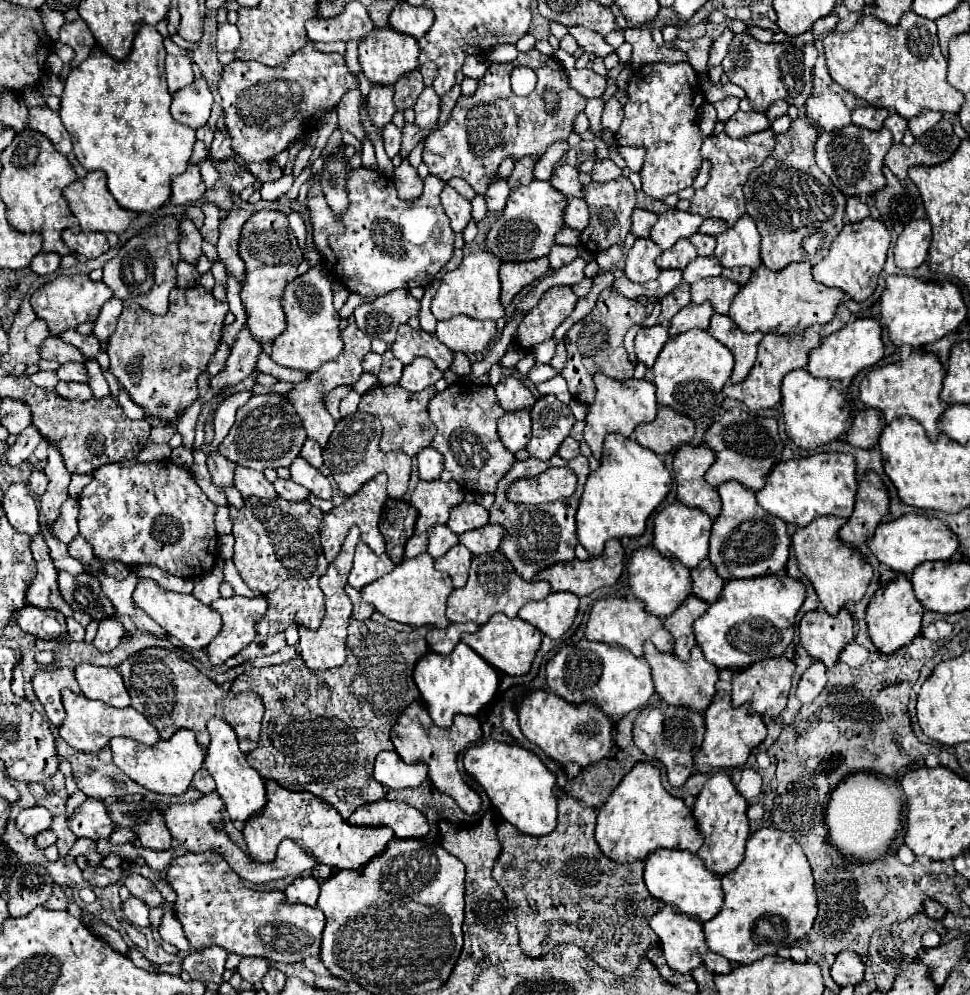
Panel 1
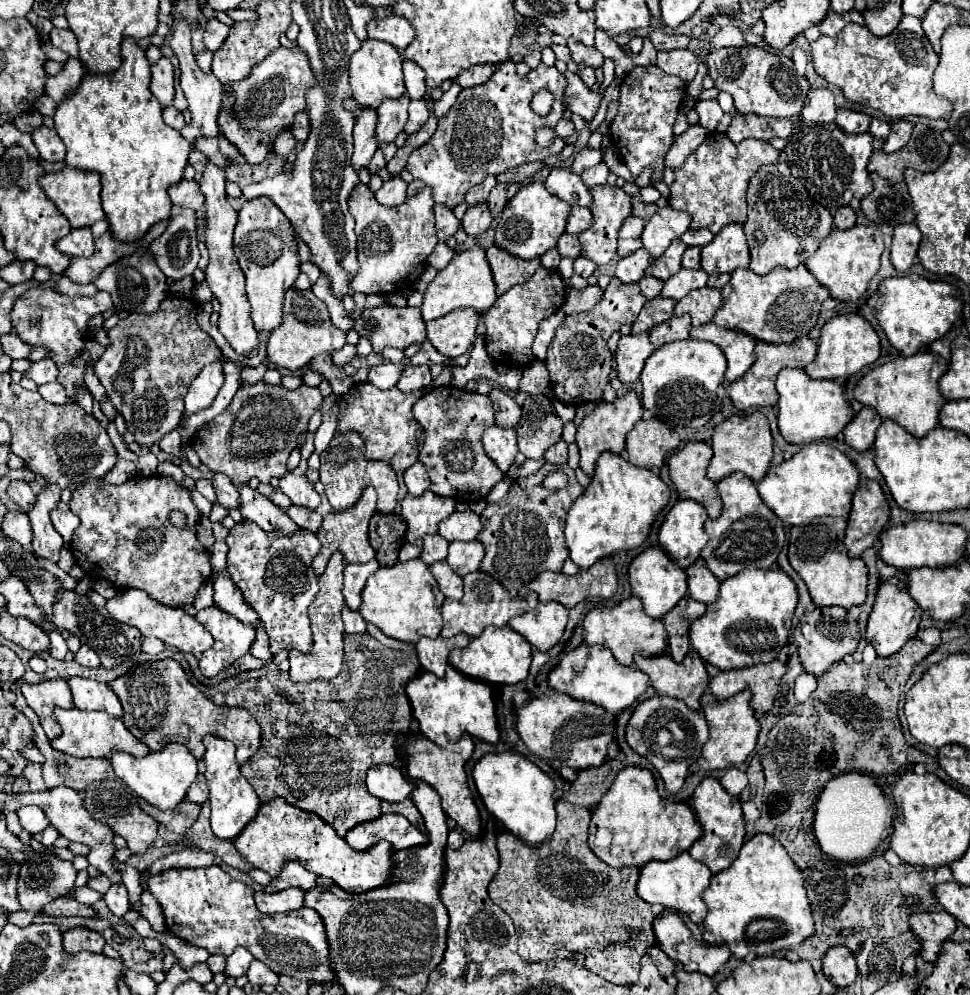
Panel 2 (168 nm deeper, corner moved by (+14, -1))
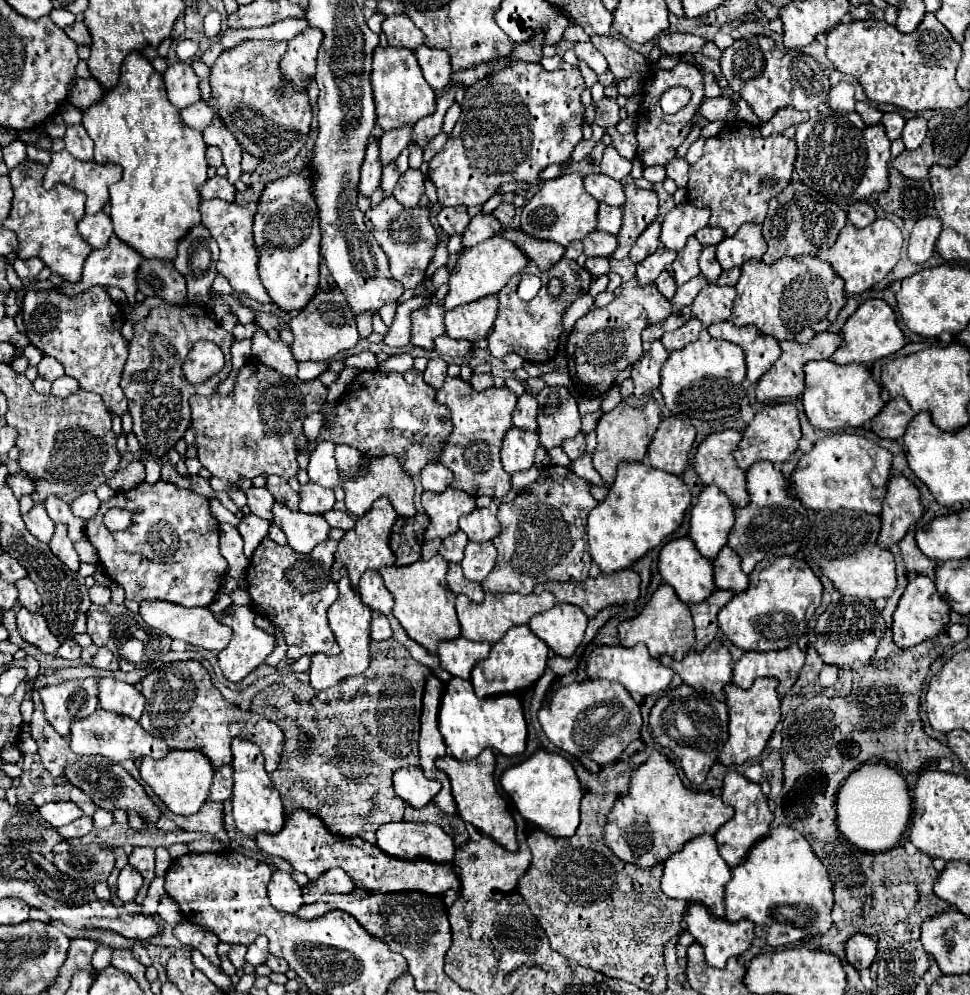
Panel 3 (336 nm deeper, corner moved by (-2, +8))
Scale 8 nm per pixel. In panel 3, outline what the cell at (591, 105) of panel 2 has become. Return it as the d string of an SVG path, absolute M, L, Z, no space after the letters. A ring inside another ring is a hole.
M604 96L598 104L596 104L596 120L594 120L598 126L602 128L608 128L608 126L616 126L620 122L618 118L618 104L616 104L616 98L608 98Z

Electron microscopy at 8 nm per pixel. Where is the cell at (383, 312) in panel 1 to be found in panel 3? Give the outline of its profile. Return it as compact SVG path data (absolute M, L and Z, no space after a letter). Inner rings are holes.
M432 302L424 308L418 308L410 314L412 322L411 343L430 350L434 338L444 334L444 308L438 302Z

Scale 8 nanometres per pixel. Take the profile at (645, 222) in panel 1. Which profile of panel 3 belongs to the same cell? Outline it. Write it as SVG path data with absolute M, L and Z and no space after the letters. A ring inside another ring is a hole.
M652 222L642 234L640 238L634 242L632 250L630 250L630 258L632 262L642 262L646 256L650 256L656 248L660 246L660 222Z

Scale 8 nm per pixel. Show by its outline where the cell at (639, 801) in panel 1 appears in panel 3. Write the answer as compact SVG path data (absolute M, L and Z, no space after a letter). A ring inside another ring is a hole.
M652 752L650 758L632 772L628 794L614 802L604 826L604 842L620 860L640 868L652 868L670 854L680 852L688 840L702 834L714 836L732 816L734 810L728 808L720 796L686 788L676 766L664 754Z

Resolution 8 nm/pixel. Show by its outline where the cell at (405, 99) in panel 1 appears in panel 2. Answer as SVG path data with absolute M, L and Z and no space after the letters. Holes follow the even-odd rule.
M408 97L400 99L386 99L378 107L378 123L376 123L376 141L378 147L384 143L394 143L398 133L404 129L406 119L408 119Z

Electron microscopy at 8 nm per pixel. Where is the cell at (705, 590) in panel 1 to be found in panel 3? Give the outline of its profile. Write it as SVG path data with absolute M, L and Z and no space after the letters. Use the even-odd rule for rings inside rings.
M724 546L720 554L712 560L712 566L714 566L716 588L730 590L734 594L748 588L748 576L740 570L740 558L732 548Z

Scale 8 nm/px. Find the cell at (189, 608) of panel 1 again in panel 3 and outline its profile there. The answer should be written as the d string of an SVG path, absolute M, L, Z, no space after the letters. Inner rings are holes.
M142 600L140 602L140 616L148 626L158 628L160 632L168 634L170 638L184 640L192 646L206 648L206 650L218 650L220 652L232 638L232 628L220 624L208 608L184 608L180 604L164 602L164 600Z

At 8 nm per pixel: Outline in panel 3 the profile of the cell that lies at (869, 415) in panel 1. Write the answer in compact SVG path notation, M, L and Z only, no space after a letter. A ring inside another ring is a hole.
M890 398L880 414L872 420L872 432L880 438L888 440L898 440L906 432L908 420L912 420L914 412L912 408L904 402L904 398Z

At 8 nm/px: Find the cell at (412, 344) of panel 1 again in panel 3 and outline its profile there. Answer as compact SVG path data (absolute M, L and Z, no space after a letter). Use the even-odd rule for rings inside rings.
M438 336L434 340L434 350L440 354L440 356L452 356L452 358L462 358L466 354L470 354L472 350L472 344L470 342L464 342L464 340L454 340L454 338L448 338L448 336Z

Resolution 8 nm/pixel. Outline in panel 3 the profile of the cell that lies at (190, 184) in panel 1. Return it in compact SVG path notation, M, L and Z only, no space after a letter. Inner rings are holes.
M224 176L208 178L208 180L200 186L200 196L202 196L202 200L220 198L220 200L232 202L232 200L234 200L234 192L236 192L236 188L234 188L232 184L228 184L228 180L226 180Z

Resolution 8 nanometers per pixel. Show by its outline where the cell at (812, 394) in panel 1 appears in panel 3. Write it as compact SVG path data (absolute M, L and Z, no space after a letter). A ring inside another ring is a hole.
M812 360L804 366L804 374L806 374L806 388L800 400L808 416L808 422L816 430L840 430L864 426L884 406L884 400L880 398L880 386L872 380L864 364L838 366L832 360Z

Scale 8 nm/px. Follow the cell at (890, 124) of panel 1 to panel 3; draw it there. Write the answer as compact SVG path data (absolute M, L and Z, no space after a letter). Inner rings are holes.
M886 112L880 120L880 124L886 128L886 136L890 140L896 140L900 138L902 134L902 128L904 128L904 118L898 114L898 112Z

